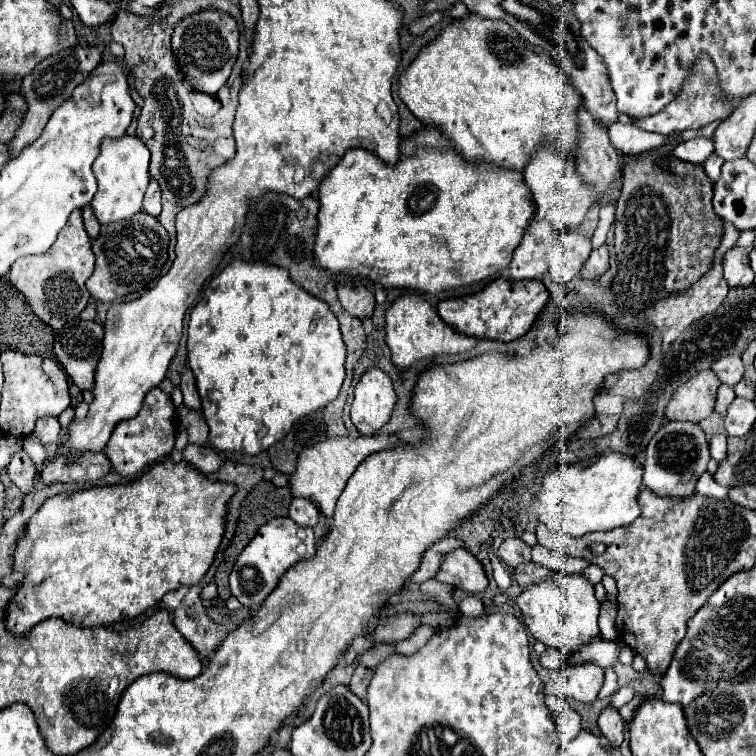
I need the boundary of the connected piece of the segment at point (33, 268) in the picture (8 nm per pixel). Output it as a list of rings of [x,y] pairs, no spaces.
[[[81,210],[71,212],[67,226],[59,232],[51,250],[41,256],[25,256],[19,258],[9,272],[9,280],[17,286],[19,292],[25,294],[27,302],[31,304],[35,316],[47,322],[51,328],[61,328],[65,322],[77,318],[91,294],[85,288],[87,278],[93,274],[95,255],[92,251],[92,239],[87,236],[81,220]]]

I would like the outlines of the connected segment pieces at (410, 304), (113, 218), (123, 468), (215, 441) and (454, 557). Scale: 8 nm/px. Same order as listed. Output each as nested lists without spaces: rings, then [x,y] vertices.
[[[403,294],[393,300],[393,304],[385,312],[385,342],[391,348],[393,362],[399,368],[407,368],[413,362],[427,358],[427,356],[439,356],[439,354],[461,354],[475,346],[473,336],[459,334],[455,328],[445,324],[437,310],[419,294]]]
[[[121,136],[119,140],[103,140],[99,146],[99,156],[93,162],[93,172],[99,182],[99,190],[91,202],[95,218],[101,224],[127,220],[141,210],[143,194],[149,184],[149,150],[137,136]]]
[[[151,388],[145,396],[145,402],[141,404],[139,414],[115,426],[115,432],[111,434],[109,444],[105,446],[105,454],[111,460],[111,466],[115,472],[119,472],[121,476],[133,478],[143,470],[147,470],[157,460],[173,452],[175,432],[177,432],[177,418],[175,418],[175,404],[171,396],[165,394],[161,388]]]
[[[233,260],[231,264],[227,264],[219,276],[215,276],[209,284],[209,288],[205,290],[203,298],[193,306],[191,310],[191,318],[189,318],[189,340],[187,340],[187,348],[189,348],[189,368],[195,372],[197,378],[197,390],[201,396],[201,410],[205,414],[205,420],[209,424],[209,436],[211,436],[211,444],[221,450],[221,452],[239,452],[239,454],[259,454],[263,450],[267,450],[269,446],[273,446],[277,440],[281,440],[291,426],[295,424],[297,418],[307,416],[319,408],[323,408],[327,402],[335,400],[341,384],[345,380],[345,344],[341,340],[341,332],[339,332],[339,320],[335,318],[335,314],[329,310],[327,304],[323,304],[323,300],[309,296],[309,292],[305,292],[303,288],[299,288],[287,270],[279,268],[279,266],[271,266],[271,264],[263,264],[263,262],[245,262],[245,260]]]
[[[457,548],[447,554],[439,574],[435,576],[439,582],[461,588],[469,594],[479,594],[489,586],[483,564],[465,548]]]

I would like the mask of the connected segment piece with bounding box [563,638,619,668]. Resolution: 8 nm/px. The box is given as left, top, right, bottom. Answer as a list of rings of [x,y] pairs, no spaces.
[[[601,638],[601,640],[595,640],[593,644],[589,644],[589,646],[585,646],[575,656],[567,658],[563,668],[571,668],[571,666],[577,666],[577,664],[583,664],[583,662],[593,662],[601,668],[609,668],[617,662],[617,656],[619,656],[617,644],[613,640]]]

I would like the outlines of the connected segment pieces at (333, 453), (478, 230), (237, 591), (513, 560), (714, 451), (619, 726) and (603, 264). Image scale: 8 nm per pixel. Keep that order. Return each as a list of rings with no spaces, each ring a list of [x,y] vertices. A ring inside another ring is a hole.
[[[375,434],[375,436],[333,436],[327,438],[323,442],[317,442],[315,446],[309,446],[301,452],[301,456],[297,458],[297,468],[295,472],[289,476],[289,488],[293,492],[295,498],[303,496],[303,498],[311,498],[319,510],[325,516],[333,516],[335,510],[335,502],[341,496],[347,480],[351,478],[351,474],[355,472],[355,468],[373,452],[379,450],[387,450],[387,448],[395,448],[397,444],[401,444],[395,436],[385,436],[385,434]]]
[[[427,126],[419,128],[409,138],[401,138],[401,158],[399,158],[399,164],[393,164],[393,166],[379,160],[373,152],[367,152],[367,148],[347,150],[343,160],[323,178],[319,186],[319,202],[321,202],[321,208],[317,214],[315,260],[321,268],[327,268],[331,272],[345,272],[349,276],[369,278],[371,282],[379,282],[383,288],[417,288],[429,294],[437,294],[441,290],[449,290],[455,286],[467,286],[505,270],[511,262],[513,250],[519,246],[535,212],[535,204],[531,204],[531,192],[527,192],[527,184],[523,184],[521,172],[499,172],[499,168],[475,168],[473,164],[467,164],[463,156],[455,156],[455,152],[451,152],[451,144],[447,144],[447,136],[439,136],[435,128],[427,128]]]
[[[273,518],[267,524],[263,524],[263,528],[259,528],[251,544],[247,544],[247,548],[243,548],[243,552],[239,554],[229,574],[231,594],[247,608],[253,604],[259,606],[267,598],[267,594],[277,586],[279,578],[293,564],[297,564],[299,560],[309,560],[313,558],[313,554],[315,554],[313,528],[303,528],[295,524],[291,518]]]
[[[517,536],[507,538],[499,550],[497,550],[499,558],[509,566],[509,568],[517,568],[523,562],[531,562],[531,548]]]
[[[715,434],[715,436],[711,438],[709,450],[711,450],[711,458],[713,458],[713,460],[723,462],[723,460],[727,458],[727,438],[721,436],[721,434]]]
[[[607,706],[601,714],[599,714],[599,722],[597,722],[601,734],[611,742],[611,746],[619,746],[623,742],[623,728],[625,728],[625,720],[619,716],[619,712],[611,706]]]
[[[603,244],[601,248],[593,250],[591,256],[587,258],[583,270],[581,270],[581,276],[585,280],[591,280],[591,278],[599,278],[601,274],[605,274],[609,268],[609,250],[607,250],[607,244]]]

